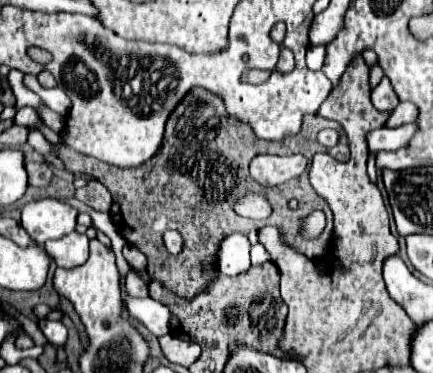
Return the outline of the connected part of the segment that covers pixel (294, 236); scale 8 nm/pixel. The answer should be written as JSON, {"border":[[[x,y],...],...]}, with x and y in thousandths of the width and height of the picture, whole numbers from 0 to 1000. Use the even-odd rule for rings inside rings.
{"border":[[[446,241],[446,252],[432,252],[432,263],[413,279],[413,290],[404,290],[404,306],[395,306],[395,316],[386,322],[376,402],[367,402],[367,413],[349,434],[339,434],[330,456],[275,456],[219,424],[196,424],[187,413],[173,413],[155,391],[132,391],[132,402],[136,402],[136,424],[150,434],[150,445],[164,461],[210,466],[256,515],[261,525],[256,584],[275,606],[275,617],[289,617],[284,638],[293,638],[298,654],[316,660],[339,686],[344,745],[372,756],[400,788],[427,804],[446,804],[455,788],[473,783],[487,767],[487,756],[497,756],[497,745],[506,740],[501,692],[506,692],[510,643],[543,622],[575,627],[580,617],[603,617],[630,601],[649,617],[654,649],[663,660],[681,665],[686,676],[723,697],[751,686],[769,633],[764,563],[755,542],[723,515],[709,466],[695,466],[691,477],[677,477],[672,488],[630,504],[603,499],[575,472],[575,434],[594,413],[723,418],[727,408],[741,408],[741,386],[732,381],[732,354],[741,343],[778,343],[788,354],[783,391],[774,397],[769,413],[783,429],[801,424],[806,381],[778,327],[751,322],[741,311],[718,311],[700,322],[700,343],[681,370],[663,370],[649,381],[607,381],[589,370],[589,359],[580,359],[575,338],[561,338],[557,327],[533,327],[533,316],[524,316],[510,263],[497,263],[497,252],[478,252],[478,241]],[[575,515],[594,515],[612,525],[617,542],[626,547],[630,568],[617,590],[575,590],[543,574],[538,552],[547,547],[552,531],[561,531]],[[677,525],[691,536],[691,558],[681,563],[667,558],[667,536]],[[723,563],[751,568],[755,606],[732,643],[704,649],[691,633],[691,601],[695,584],[704,584]],[[381,617],[418,622],[427,649],[423,649],[423,676],[413,686],[395,686],[386,676],[376,654]]]}

